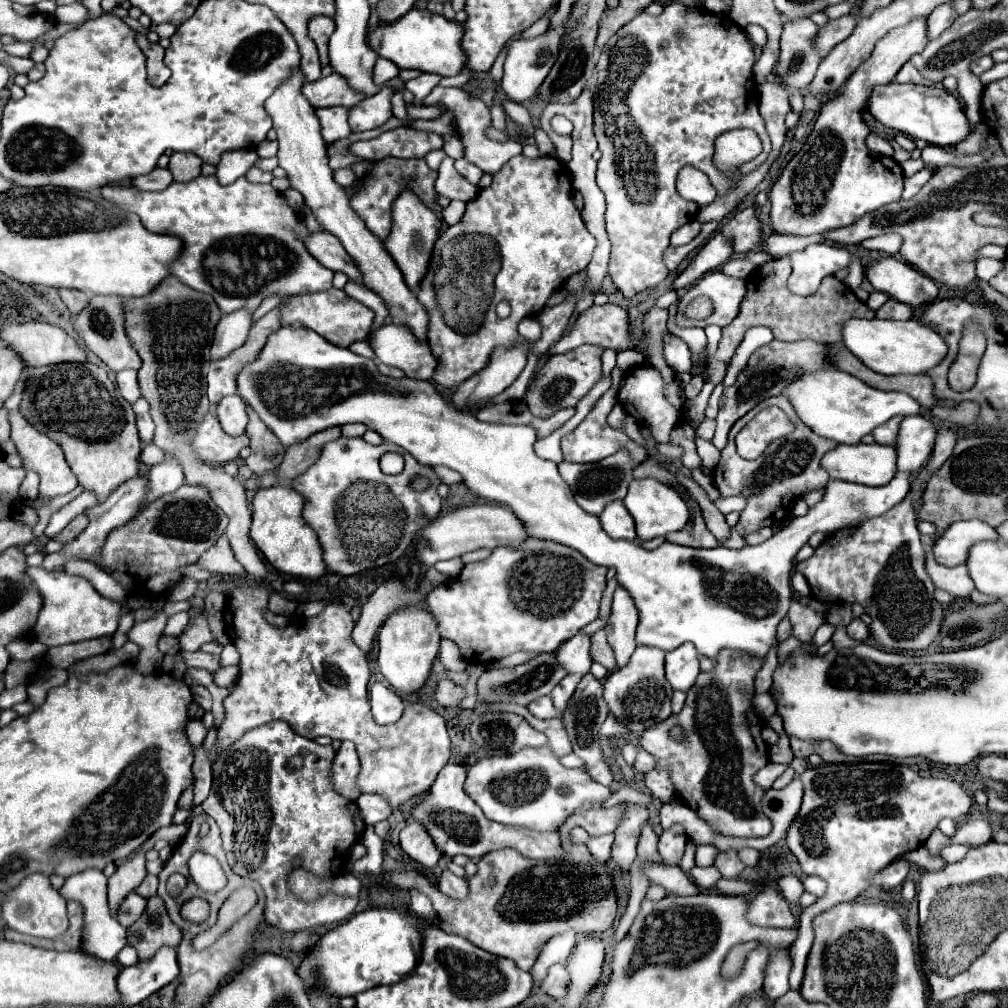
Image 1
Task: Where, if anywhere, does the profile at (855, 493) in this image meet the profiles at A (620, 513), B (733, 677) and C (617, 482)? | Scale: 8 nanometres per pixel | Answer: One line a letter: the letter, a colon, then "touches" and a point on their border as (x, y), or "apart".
A: touches (610, 535)
B: touches (739, 651)
C: touches (573, 494)

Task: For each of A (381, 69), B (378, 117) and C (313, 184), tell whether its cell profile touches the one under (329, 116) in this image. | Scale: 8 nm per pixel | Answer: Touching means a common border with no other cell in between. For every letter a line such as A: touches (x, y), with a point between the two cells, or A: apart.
A: apart
B: touches (347, 121)
C: touches (320, 128)

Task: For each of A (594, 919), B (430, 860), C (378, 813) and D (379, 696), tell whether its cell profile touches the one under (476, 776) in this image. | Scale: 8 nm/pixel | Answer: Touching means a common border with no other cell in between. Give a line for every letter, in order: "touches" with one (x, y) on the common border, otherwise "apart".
A: touches (571, 814)
B: apart
C: apart
D: apart

